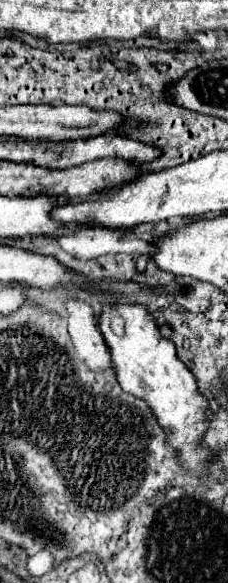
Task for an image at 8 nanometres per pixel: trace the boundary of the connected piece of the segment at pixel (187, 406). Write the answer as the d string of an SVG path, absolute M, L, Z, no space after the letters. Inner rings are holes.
M103 305L99 329L109 347L111 365L123 391L145 399L159 423L171 431L167 443L179 451L179 459L195 475L205 473L211 451L203 449L199 439L207 431L207 401L197 393L197 383L187 367L177 359L171 339L159 333L155 317L145 305Z

